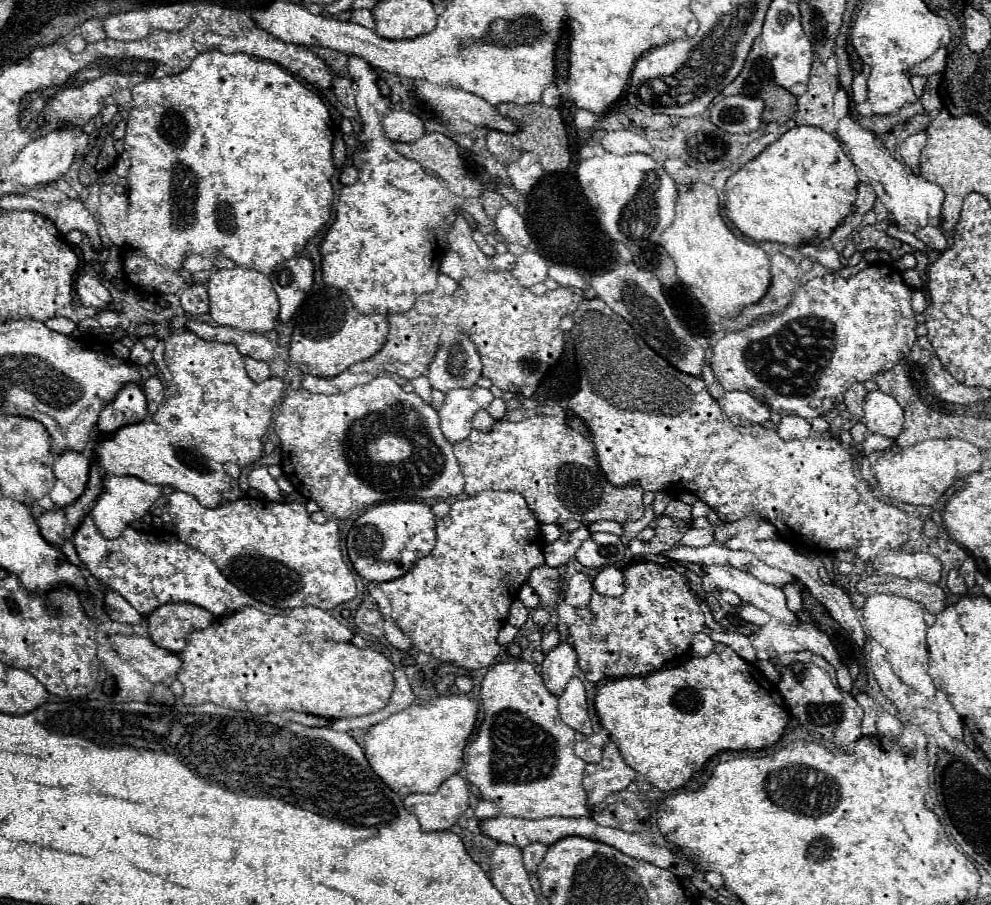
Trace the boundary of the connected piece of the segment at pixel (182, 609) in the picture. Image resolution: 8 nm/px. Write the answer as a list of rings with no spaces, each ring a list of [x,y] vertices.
[[[169,602],[149,614],[149,636],[155,644],[173,652],[181,652],[187,636],[193,630],[211,626],[213,620],[215,616],[197,604]]]

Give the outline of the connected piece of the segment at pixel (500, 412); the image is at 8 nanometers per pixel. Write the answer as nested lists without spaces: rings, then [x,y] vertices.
[[[495,398],[495,400],[489,404],[487,412],[489,412],[495,420],[501,420],[501,418],[505,416],[505,412],[507,412],[507,406],[505,406],[505,402],[503,402],[501,398]]]

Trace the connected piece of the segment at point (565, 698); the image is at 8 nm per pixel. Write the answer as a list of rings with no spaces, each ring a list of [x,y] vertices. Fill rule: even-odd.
[[[571,678],[565,692],[559,696],[559,714],[561,720],[571,726],[575,732],[593,734],[593,722],[587,714],[587,700],[585,700],[585,686],[581,678]]]

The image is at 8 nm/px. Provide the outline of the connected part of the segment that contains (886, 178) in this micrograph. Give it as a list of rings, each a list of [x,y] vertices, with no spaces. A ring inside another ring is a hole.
[[[845,116],[839,122],[835,134],[847,146],[847,156],[851,158],[855,168],[869,178],[877,198],[887,206],[887,210],[893,214],[893,218],[901,230],[915,234],[923,226],[941,222],[939,216],[941,216],[941,206],[943,206],[943,198],[945,198],[945,192],[941,186],[925,180],[923,176],[913,174],[905,164],[901,164],[897,158],[893,158],[889,154],[889,150],[877,142],[877,136],[873,132],[863,130],[851,116]]]

